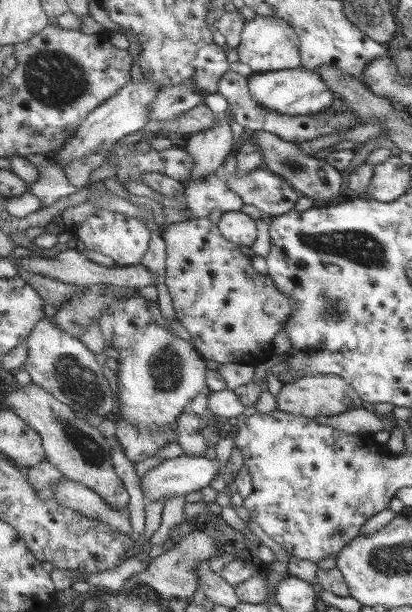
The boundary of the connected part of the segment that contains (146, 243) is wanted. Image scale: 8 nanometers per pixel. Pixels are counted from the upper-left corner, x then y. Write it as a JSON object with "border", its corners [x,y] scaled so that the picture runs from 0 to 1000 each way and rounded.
{"border":[[[238,345],[233,351],[221,351],[180,382],[201,392],[216,407],[269,418],[284,433],[299,436],[342,433],[354,413],[367,407],[374,386],[350,361],[279,345]]]}

